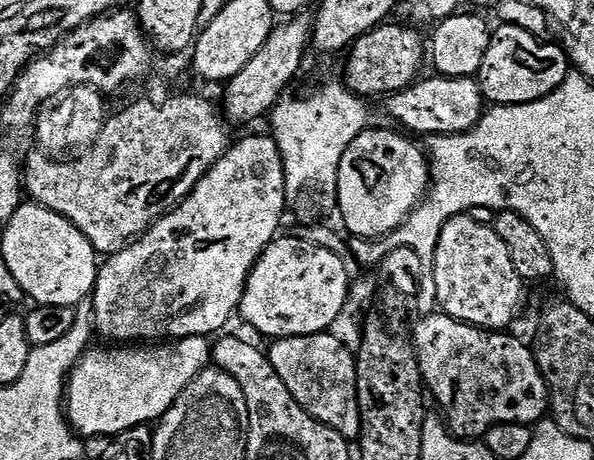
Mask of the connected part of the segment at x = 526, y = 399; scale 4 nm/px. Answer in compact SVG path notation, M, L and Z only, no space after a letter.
M428 312L423 315L424 319L417 324L416 330L414 326L414 345L416 347L416 359L420 361L420 374L424 377L424 385L427 393L434 401L440 405L439 413L442 415L443 421L446 423L452 437L461 440L480 440L491 426L497 426L499 422L502 424L522 424L523 426L532 426L541 421L549 413L550 403L548 401L548 385L542 376L542 372L538 368L536 358L532 354L532 346L524 343L522 339L515 338L512 332L493 332L490 330L482 330L478 326L467 326L465 322L456 322L449 314L443 312Z

